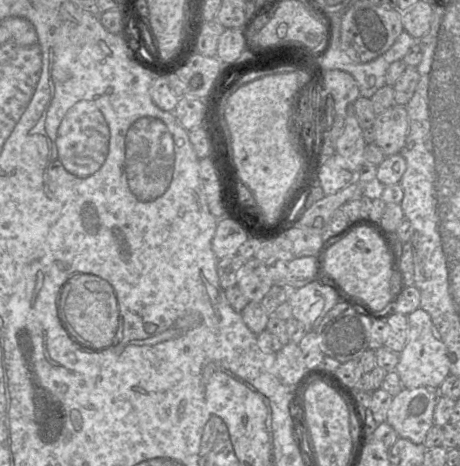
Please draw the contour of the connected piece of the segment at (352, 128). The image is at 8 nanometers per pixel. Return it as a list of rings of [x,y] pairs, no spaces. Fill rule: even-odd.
[[[354,104],[348,106],[343,133],[336,144],[336,154],[342,163],[353,173],[357,173],[365,162],[363,130],[354,112]]]

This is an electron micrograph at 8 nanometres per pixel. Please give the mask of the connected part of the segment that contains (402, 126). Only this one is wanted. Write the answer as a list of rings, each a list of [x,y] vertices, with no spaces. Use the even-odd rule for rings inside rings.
[[[393,105],[376,116],[373,127],[375,144],[383,154],[400,154],[409,131],[408,114],[405,106]]]

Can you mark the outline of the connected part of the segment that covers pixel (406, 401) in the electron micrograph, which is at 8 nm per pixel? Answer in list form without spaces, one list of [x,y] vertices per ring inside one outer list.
[[[428,387],[403,388],[392,398],[387,422],[399,437],[423,444],[434,425],[434,409],[438,390]]]

